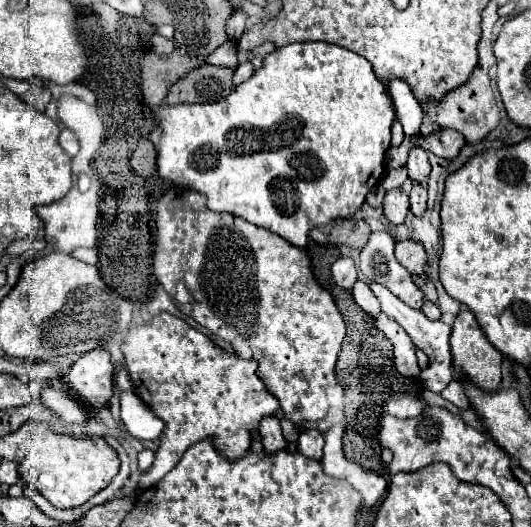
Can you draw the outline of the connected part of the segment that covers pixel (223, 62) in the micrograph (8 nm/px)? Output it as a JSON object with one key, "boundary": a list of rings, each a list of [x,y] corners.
{"boundary":[[[229,40],[225,44],[221,44],[209,58],[207,58],[209,64],[215,64],[215,66],[229,66],[229,68],[235,68],[237,66],[237,52],[235,52],[235,42]]]}

